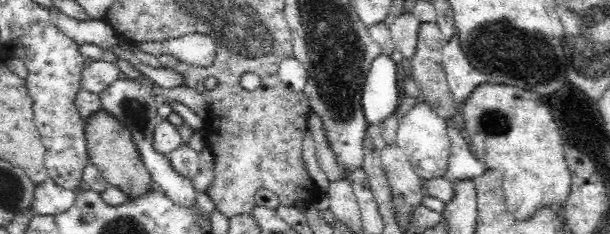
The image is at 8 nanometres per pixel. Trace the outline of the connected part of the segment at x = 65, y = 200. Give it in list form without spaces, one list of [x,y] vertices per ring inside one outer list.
[[[48,178],[36,185],[32,209],[37,215],[56,216],[66,212],[74,203],[74,192],[56,185]]]

